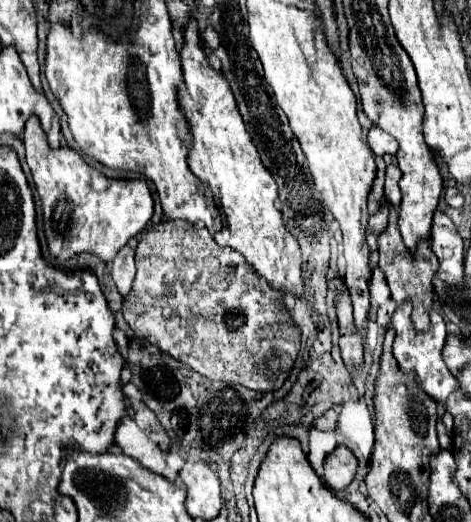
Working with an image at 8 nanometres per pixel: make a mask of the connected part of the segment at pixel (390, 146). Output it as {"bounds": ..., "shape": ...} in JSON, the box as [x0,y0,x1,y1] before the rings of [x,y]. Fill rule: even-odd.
{"bounds":[367,127,395,155],"shape":[[[373,127],[369,133],[367,133],[367,141],[369,141],[369,147],[375,151],[375,155],[385,155],[385,153],[395,153],[395,139],[389,137],[389,133],[385,133],[381,127]]]}

